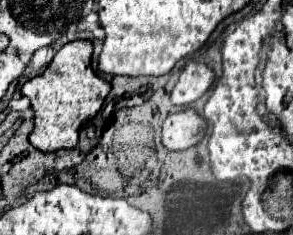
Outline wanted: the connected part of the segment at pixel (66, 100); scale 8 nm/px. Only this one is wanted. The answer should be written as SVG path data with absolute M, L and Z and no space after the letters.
M90 40L68 42L40 76L28 80L22 86L22 94L30 98L32 110L36 112L30 144L42 152L74 148L78 144L82 124L98 114L108 92L110 84L104 78L96 76L96 72L92 70L92 42Z

